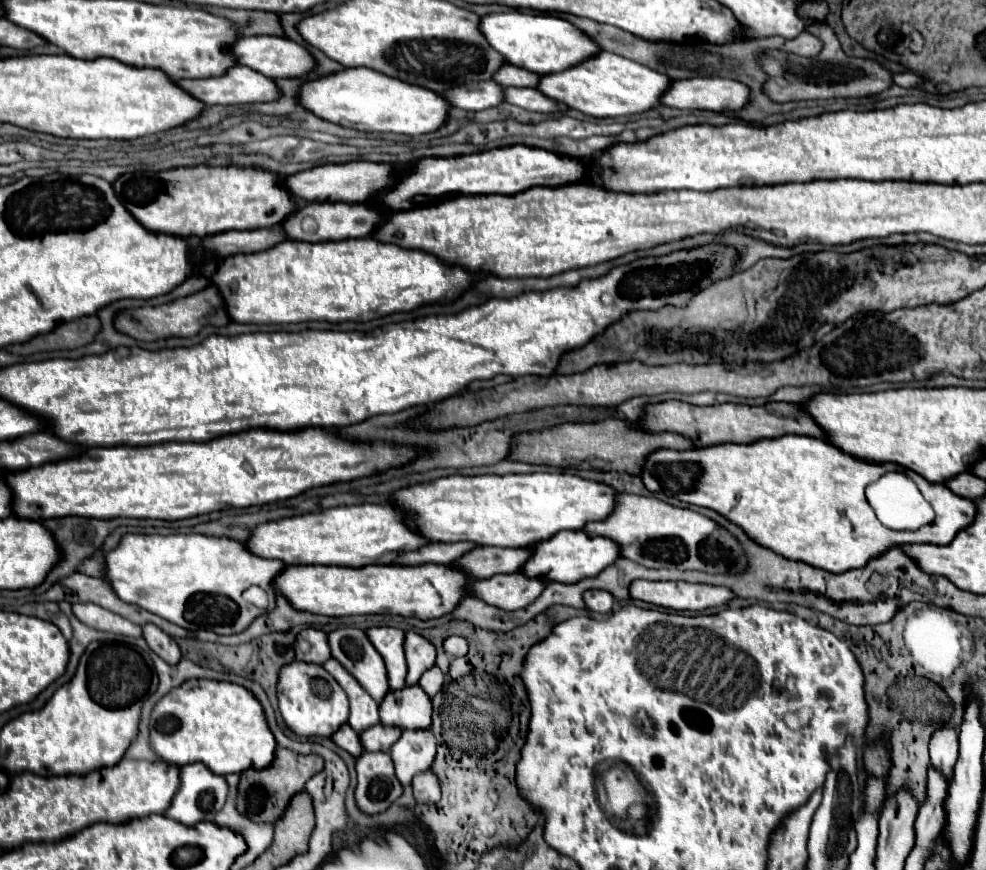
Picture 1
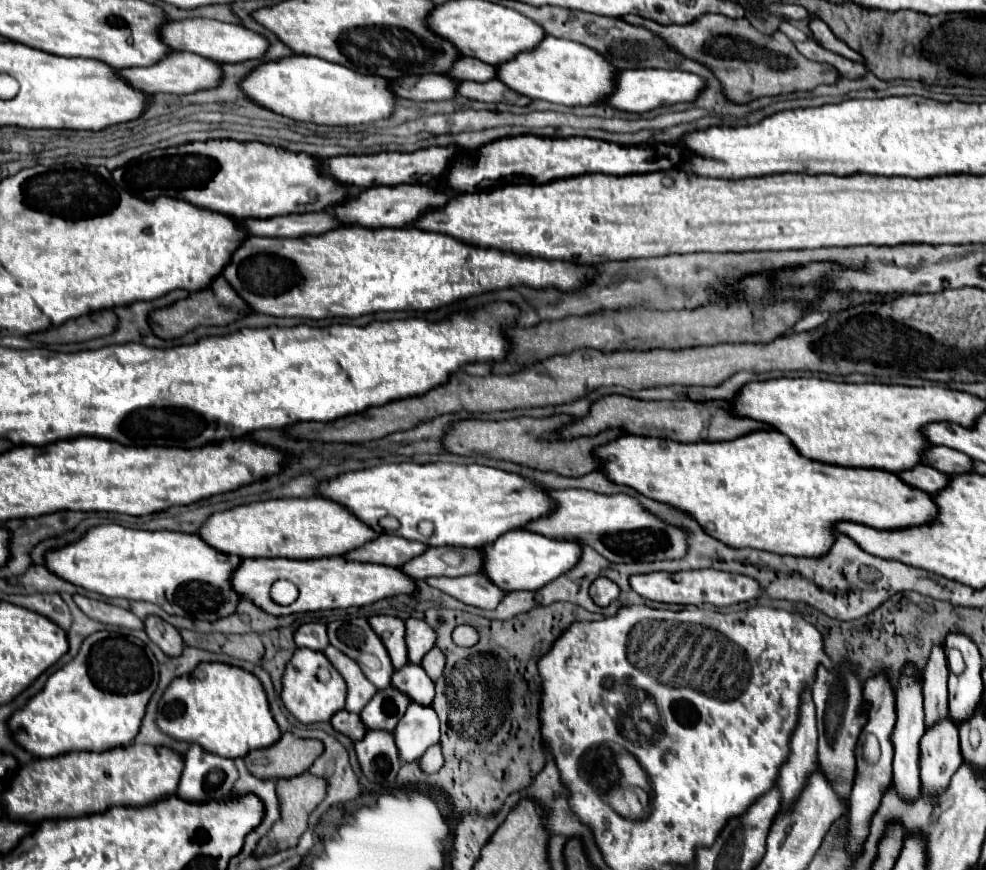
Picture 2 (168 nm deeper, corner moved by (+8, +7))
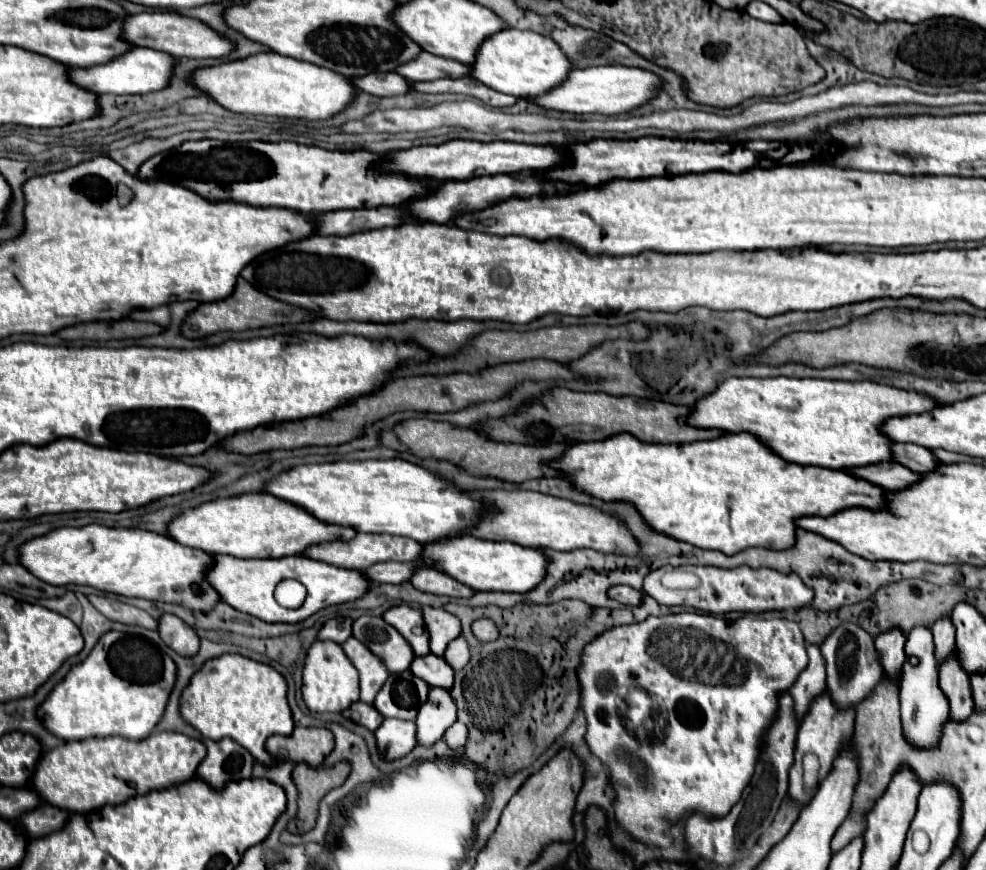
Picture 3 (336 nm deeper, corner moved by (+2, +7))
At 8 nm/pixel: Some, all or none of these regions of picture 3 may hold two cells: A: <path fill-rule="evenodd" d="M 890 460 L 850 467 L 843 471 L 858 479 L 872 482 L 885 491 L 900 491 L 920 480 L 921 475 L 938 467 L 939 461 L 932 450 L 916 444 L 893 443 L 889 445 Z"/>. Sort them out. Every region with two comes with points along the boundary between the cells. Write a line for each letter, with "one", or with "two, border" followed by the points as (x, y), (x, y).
A: two, border (890, 460), (902, 464), (920, 475)

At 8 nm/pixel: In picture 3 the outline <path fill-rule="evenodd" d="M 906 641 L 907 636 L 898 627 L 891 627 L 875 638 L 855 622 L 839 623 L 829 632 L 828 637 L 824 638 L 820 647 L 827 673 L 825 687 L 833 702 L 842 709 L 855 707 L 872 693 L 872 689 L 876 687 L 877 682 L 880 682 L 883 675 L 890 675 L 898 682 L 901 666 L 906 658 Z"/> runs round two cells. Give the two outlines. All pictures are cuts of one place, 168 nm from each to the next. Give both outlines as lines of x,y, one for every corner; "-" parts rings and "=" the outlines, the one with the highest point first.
855,622
839,623
824,638
820,649
825,660
827,693
830,693
833,702
842,709
855,707
864,701
884,675
880,652
875,647
875,637
=
891,627
876,635
875,647
880,652
884,675
890,675
898,682
905,655
907,636
898,627

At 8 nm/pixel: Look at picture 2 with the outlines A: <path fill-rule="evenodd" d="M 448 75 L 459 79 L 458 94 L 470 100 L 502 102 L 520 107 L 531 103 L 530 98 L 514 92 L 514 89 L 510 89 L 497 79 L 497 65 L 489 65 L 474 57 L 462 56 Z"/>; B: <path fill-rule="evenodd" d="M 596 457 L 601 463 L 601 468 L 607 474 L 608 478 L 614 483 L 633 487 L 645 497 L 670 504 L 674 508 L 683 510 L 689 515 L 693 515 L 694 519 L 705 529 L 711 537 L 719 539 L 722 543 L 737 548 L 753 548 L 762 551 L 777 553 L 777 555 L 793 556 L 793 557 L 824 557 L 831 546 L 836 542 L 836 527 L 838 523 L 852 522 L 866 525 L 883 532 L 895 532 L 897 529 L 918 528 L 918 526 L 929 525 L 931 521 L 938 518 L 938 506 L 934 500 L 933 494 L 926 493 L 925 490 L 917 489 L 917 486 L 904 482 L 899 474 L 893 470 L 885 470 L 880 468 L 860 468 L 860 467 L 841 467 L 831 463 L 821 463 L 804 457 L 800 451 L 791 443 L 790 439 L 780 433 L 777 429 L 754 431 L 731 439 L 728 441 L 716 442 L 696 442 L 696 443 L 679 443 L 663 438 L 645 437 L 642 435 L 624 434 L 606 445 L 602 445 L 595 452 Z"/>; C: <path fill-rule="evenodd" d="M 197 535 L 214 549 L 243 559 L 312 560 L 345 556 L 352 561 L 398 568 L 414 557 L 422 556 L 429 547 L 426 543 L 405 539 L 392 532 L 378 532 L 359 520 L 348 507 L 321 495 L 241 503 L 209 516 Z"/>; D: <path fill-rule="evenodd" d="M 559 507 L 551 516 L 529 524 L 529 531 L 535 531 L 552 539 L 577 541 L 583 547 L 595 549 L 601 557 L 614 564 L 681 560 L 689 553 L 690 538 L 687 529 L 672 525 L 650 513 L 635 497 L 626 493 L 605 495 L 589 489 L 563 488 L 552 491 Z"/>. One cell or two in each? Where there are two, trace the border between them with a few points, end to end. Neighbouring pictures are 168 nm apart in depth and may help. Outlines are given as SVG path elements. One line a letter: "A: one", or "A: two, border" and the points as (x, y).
A: two, border (496, 78), (482, 81), (461, 80), (459, 82)
B: one
C: two, border (381, 532), (377, 537), (367, 541), (345, 556)
D: one

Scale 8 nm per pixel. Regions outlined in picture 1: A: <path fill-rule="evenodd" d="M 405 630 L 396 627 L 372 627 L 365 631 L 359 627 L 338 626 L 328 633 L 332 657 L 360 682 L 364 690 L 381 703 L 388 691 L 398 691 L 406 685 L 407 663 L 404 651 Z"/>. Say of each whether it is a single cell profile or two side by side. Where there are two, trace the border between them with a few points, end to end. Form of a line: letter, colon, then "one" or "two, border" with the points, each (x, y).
A: two, border (365, 630), (369, 641), (381, 655), (388, 678), (388, 686), (391, 690)

